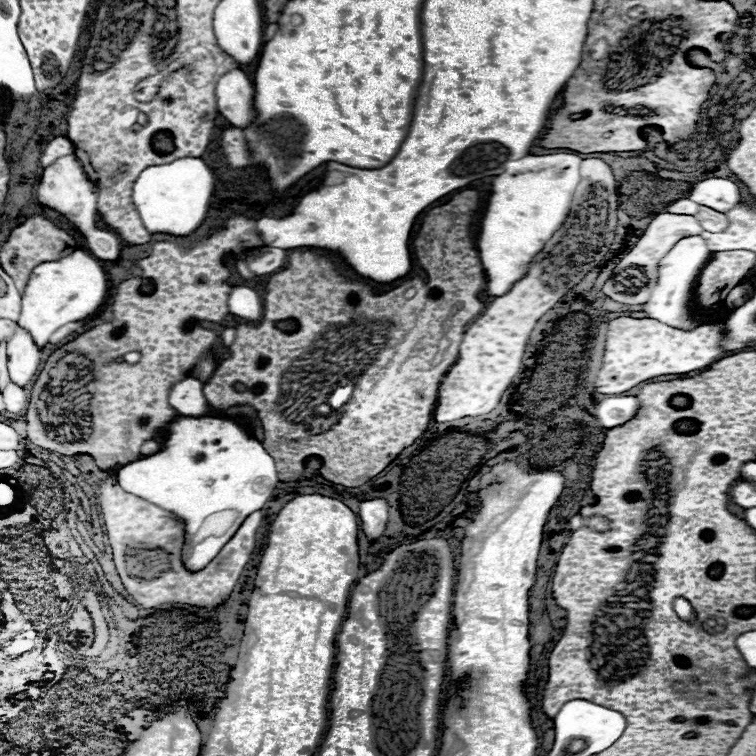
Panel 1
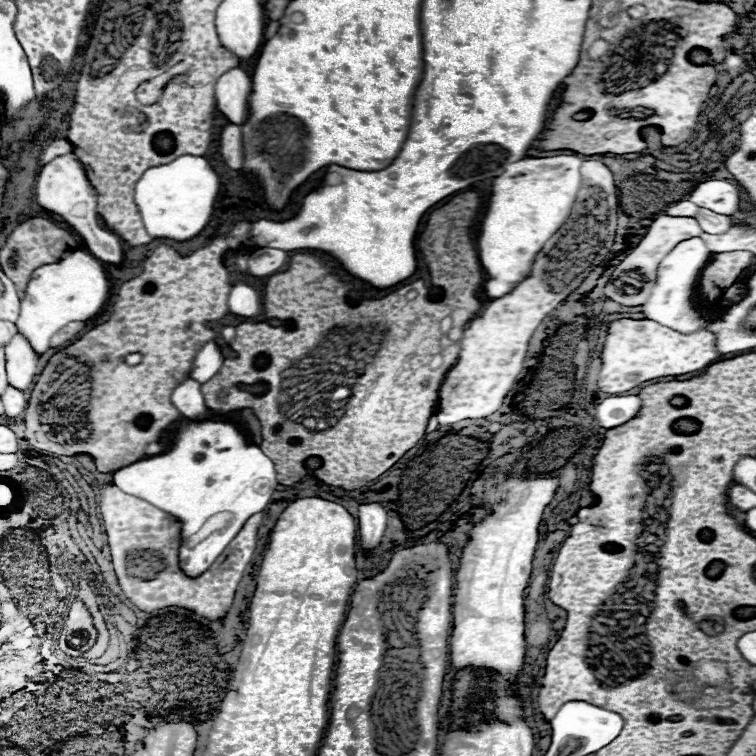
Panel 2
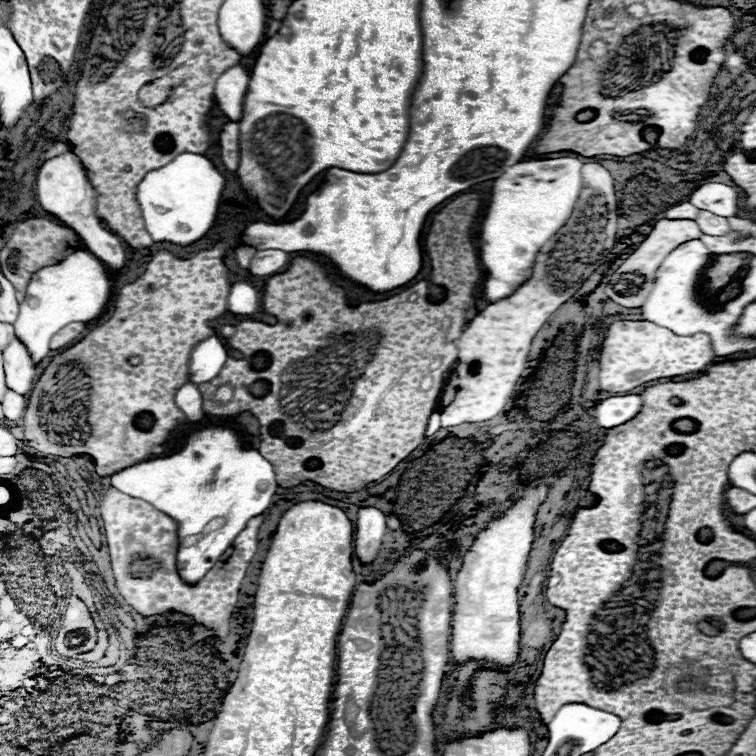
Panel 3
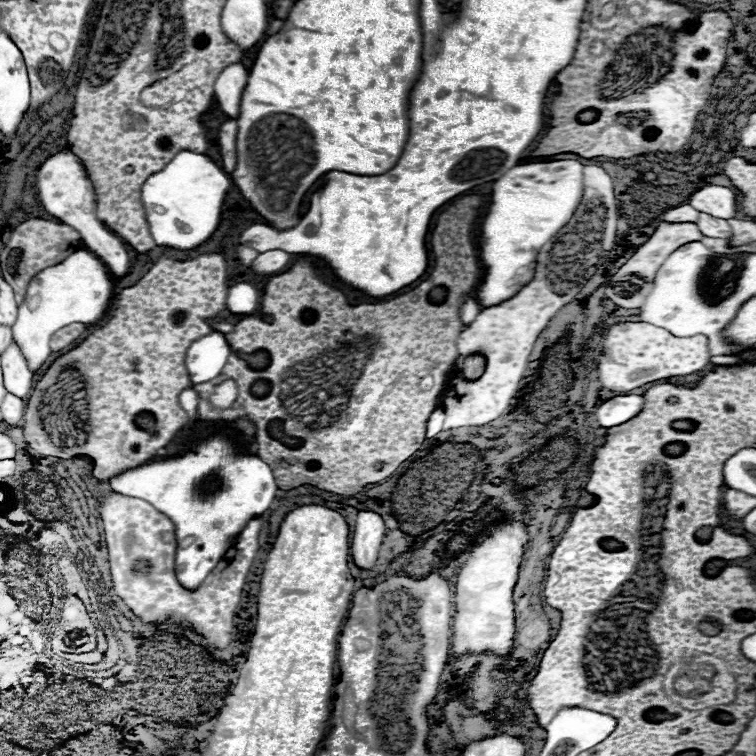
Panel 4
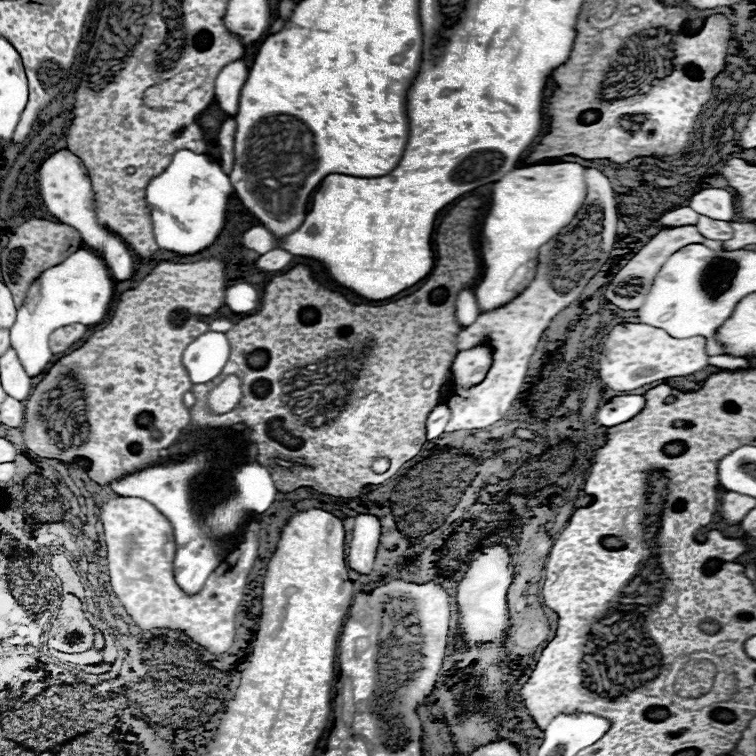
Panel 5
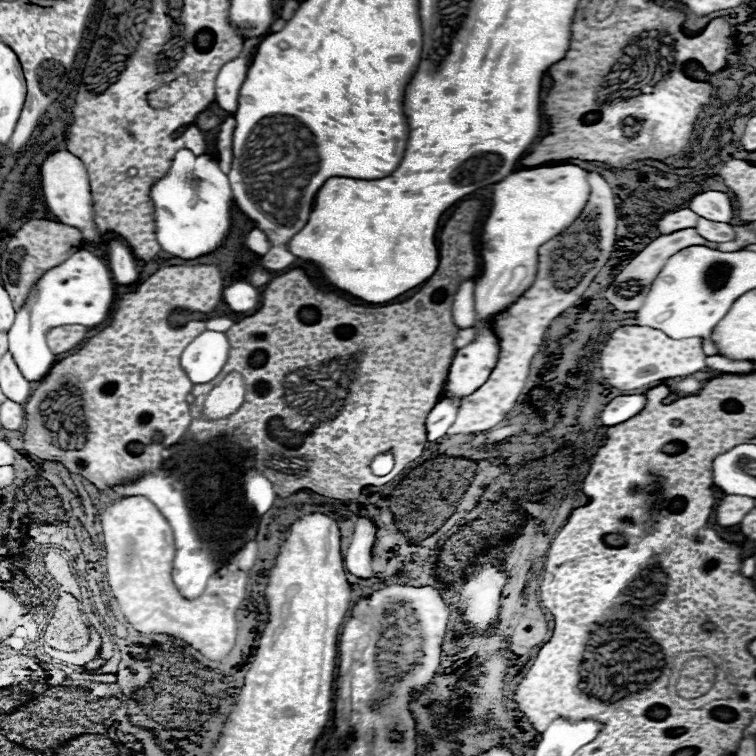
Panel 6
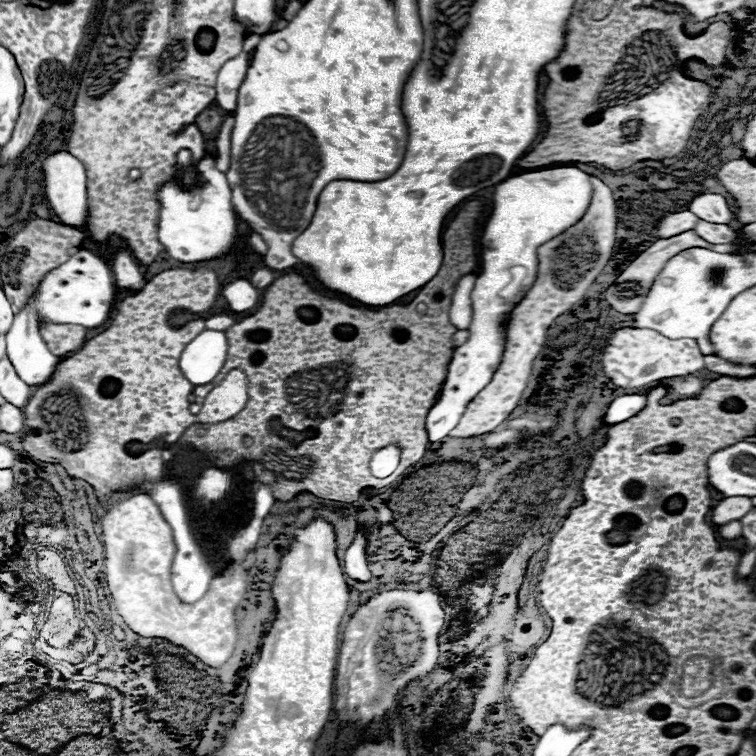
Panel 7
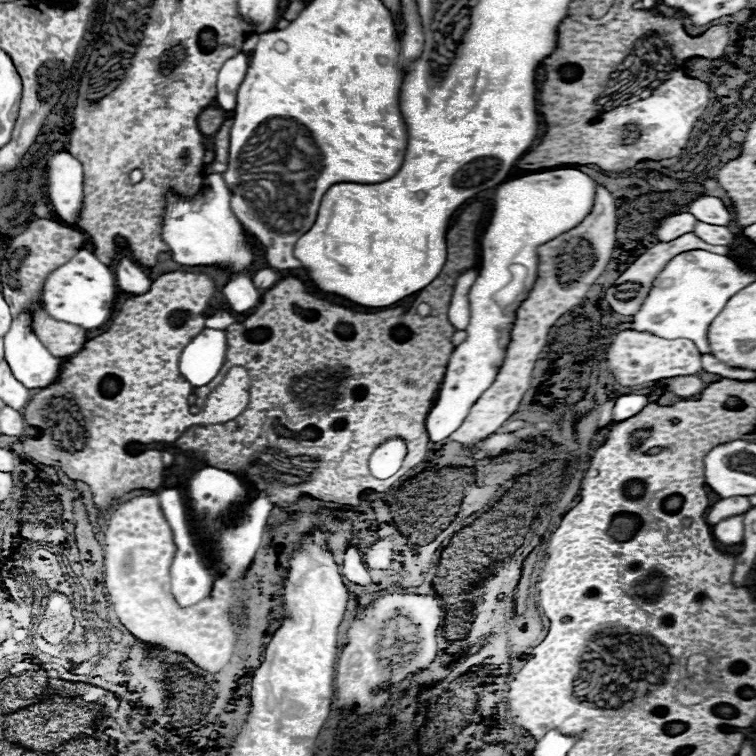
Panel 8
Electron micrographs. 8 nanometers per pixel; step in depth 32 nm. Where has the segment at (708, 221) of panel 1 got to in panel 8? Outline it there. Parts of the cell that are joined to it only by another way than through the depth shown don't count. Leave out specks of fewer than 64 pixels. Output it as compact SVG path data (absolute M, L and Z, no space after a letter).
M702 222L696 224L694 234L696 234L700 240L704 240L704 242L708 242L708 244L712 244L712 246L728 246L728 244L732 244L734 238L736 238L726 226L712 226L712 224L702 224Z

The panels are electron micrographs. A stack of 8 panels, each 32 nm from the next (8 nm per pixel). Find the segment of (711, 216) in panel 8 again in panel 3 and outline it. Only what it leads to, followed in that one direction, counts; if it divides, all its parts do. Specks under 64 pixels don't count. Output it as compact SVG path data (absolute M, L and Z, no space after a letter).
M716 182L702 184L690 194L690 202L700 210L724 218L736 216L738 212L738 192L726 184L716 184Z

